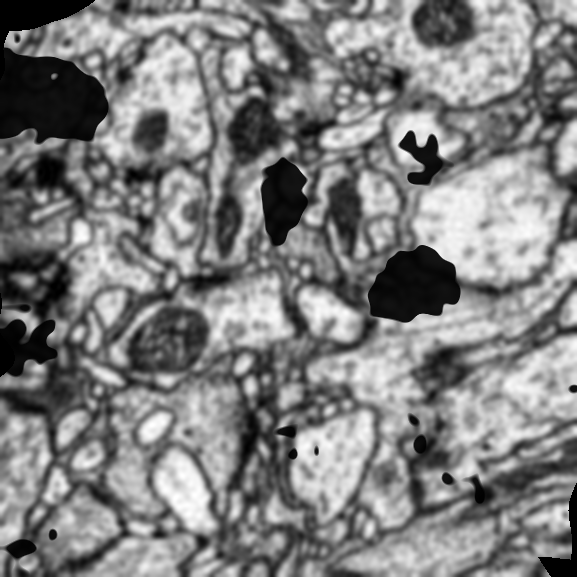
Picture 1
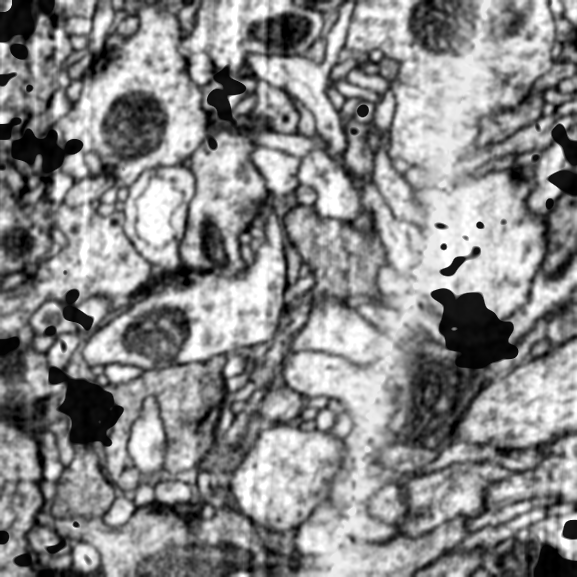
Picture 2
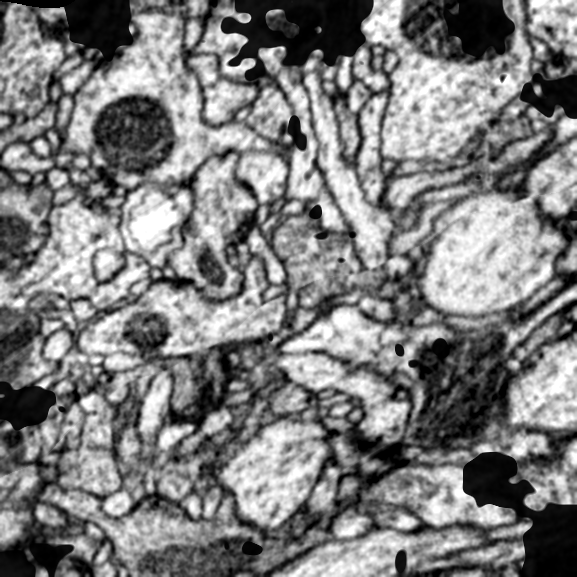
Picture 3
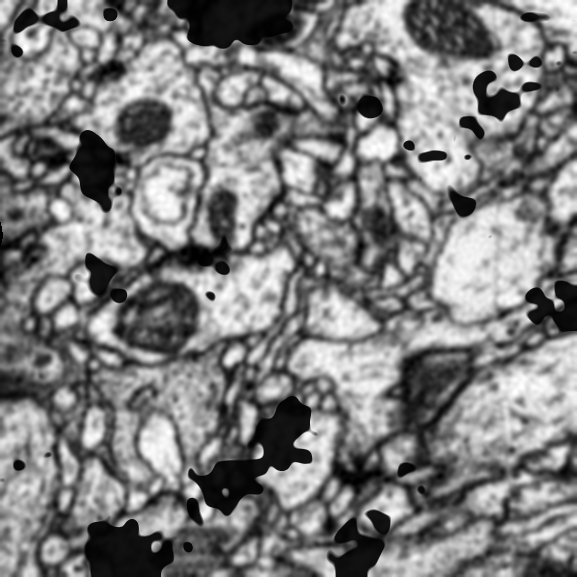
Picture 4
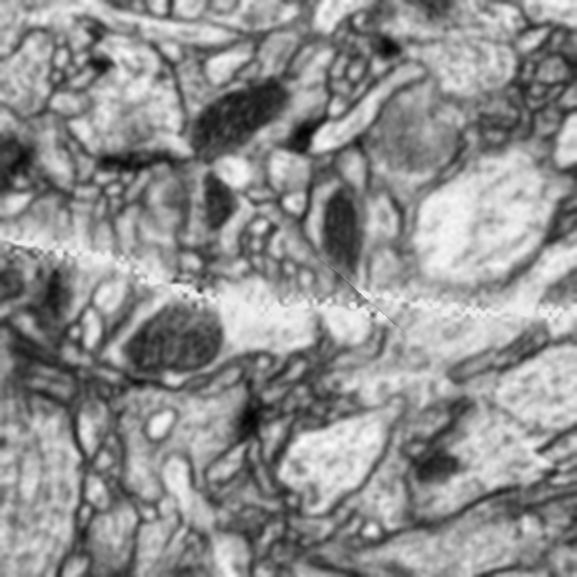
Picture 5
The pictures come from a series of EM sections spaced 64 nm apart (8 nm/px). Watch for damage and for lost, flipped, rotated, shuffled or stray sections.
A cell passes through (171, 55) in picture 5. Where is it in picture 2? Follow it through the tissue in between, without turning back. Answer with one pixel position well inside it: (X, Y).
(229, 27)

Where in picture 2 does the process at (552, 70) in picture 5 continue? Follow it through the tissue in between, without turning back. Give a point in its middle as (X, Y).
(561, 72)

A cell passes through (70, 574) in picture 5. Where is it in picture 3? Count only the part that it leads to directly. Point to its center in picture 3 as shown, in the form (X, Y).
(49, 516)

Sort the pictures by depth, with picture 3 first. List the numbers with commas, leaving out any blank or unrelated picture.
3, 2, 4, 1, 5

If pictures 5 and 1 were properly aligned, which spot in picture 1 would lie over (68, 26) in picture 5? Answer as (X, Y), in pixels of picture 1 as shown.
(101, 47)

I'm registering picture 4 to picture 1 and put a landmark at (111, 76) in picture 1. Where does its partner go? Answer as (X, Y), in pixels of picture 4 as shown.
(105, 62)

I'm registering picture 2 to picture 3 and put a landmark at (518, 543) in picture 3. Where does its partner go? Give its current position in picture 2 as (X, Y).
(477, 536)

